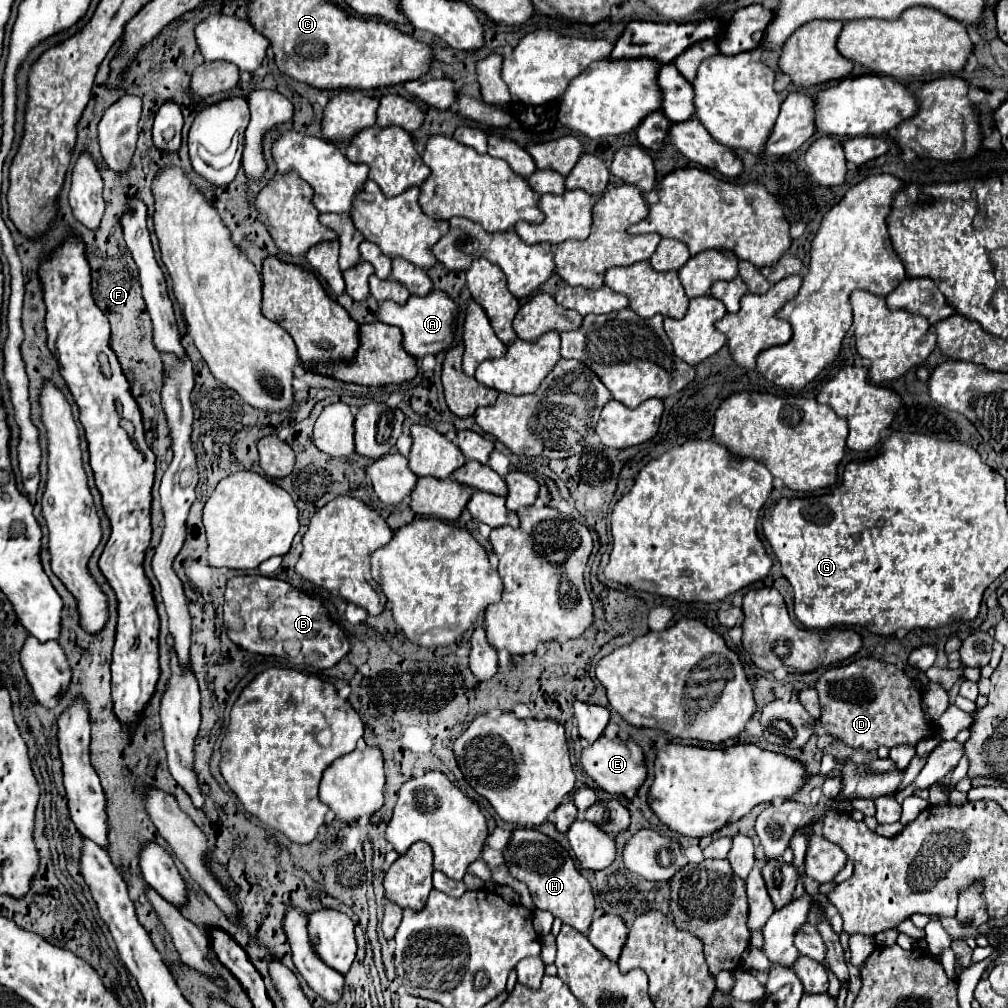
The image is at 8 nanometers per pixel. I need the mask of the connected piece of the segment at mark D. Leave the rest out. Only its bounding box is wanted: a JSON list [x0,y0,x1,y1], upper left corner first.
[815,658,933,750]

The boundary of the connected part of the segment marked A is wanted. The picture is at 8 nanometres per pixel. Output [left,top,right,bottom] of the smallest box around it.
[375,290,459,358]

